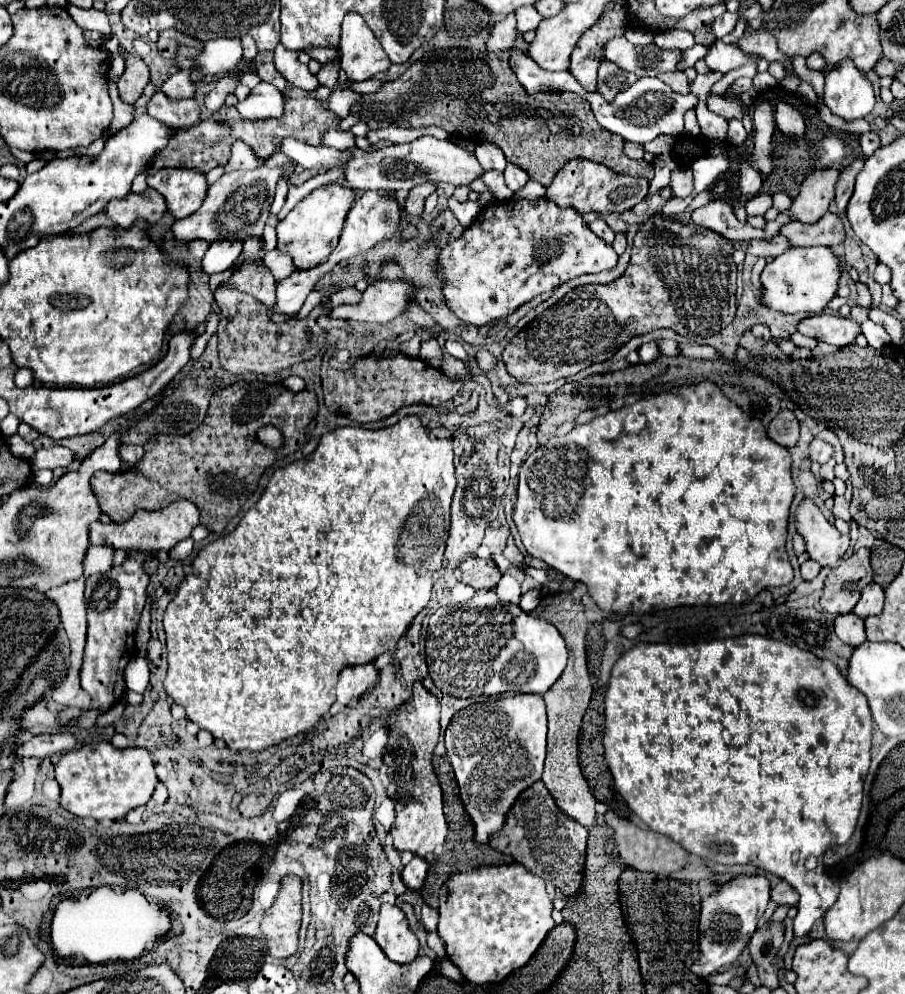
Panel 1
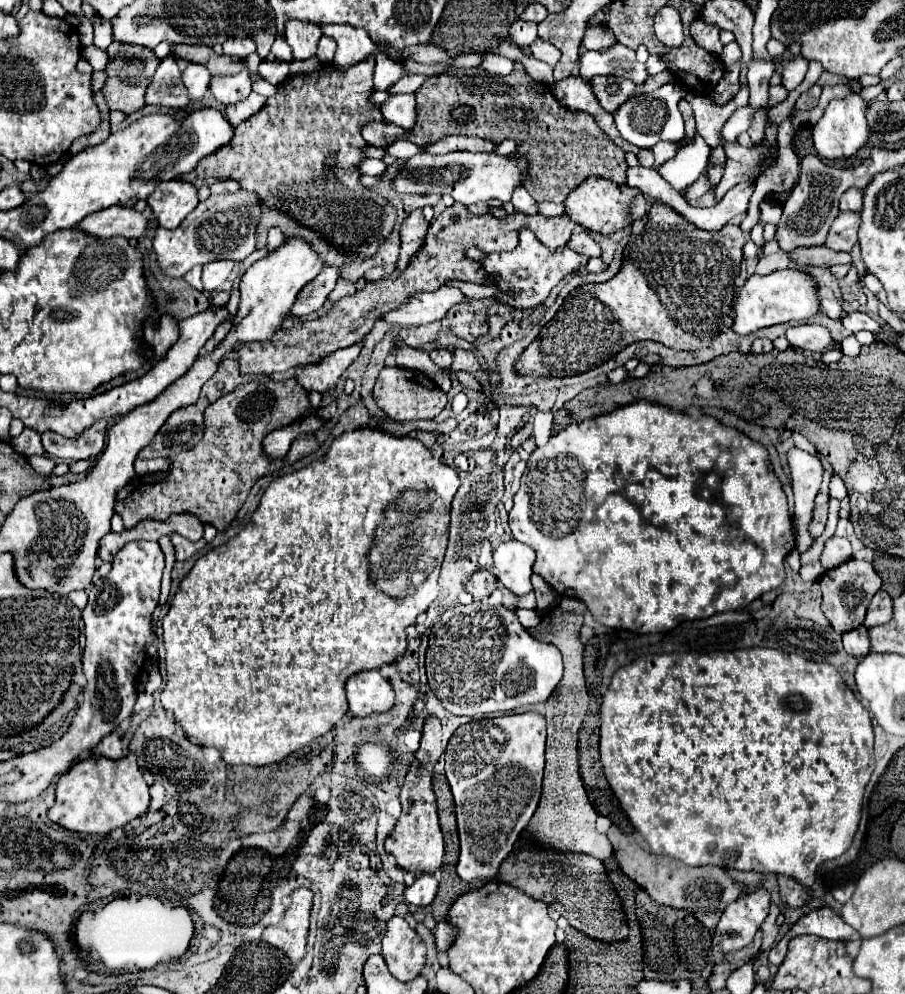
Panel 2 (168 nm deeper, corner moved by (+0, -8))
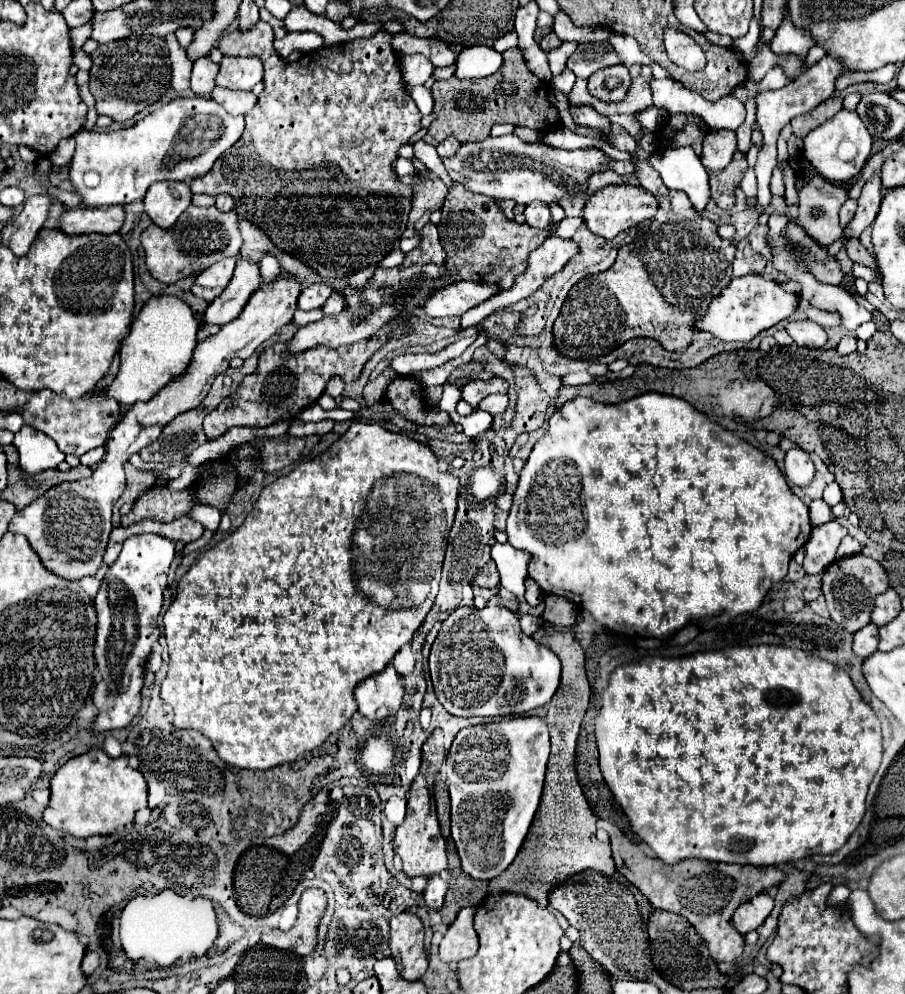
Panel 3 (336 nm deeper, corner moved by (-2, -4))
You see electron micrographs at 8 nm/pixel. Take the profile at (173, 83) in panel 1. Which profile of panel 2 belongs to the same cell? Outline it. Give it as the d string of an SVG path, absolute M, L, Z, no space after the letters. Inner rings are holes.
M188 64L188 68L184 70L184 84L188 88L188 98L190 100L202 100L202 96L206 94L208 86L210 86L210 72L206 66L200 64Z

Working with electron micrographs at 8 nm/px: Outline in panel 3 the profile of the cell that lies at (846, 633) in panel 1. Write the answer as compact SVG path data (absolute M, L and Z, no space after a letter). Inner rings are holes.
M868 624L860 632L854 632L852 648L860 658L868 658L870 654L874 654L878 650L878 626Z

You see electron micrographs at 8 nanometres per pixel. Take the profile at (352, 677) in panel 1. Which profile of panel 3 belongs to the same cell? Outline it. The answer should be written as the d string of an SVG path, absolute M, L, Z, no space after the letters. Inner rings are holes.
M388 664L382 672L362 680L354 688L354 696L360 714L370 720L382 720L398 712L404 696L404 684L394 666Z

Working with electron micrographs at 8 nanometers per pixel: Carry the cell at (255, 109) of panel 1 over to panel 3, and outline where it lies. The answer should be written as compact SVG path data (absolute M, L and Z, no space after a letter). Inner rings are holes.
M218 86L212 90L212 98L220 106L224 106L226 112L232 114L232 116L244 116L256 104L256 94L254 92L236 92L236 90L218 88Z

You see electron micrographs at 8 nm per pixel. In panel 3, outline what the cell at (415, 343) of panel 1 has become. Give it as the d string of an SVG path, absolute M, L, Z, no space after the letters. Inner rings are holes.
M456 282L446 288L436 290L430 300L422 306L426 316L430 318L446 318L446 316L462 316L466 310L476 304L488 300L496 294L494 284L478 284L478 282Z

